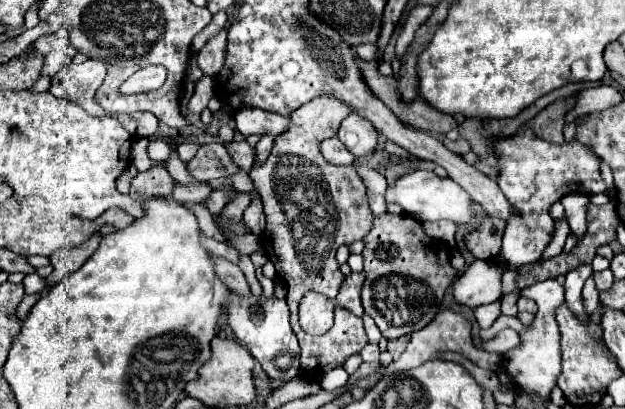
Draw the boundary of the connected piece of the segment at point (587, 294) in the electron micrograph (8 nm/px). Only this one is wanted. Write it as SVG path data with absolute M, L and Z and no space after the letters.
M592 275L586 279L586 283L584 283L584 291L582 291L582 297L584 297L584 307L586 307L586 311L588 311L588 315L594 311L594 299L598 297L600 293L598 293L598 289L596 289L596 285L594 285L594 279L592 279Z

